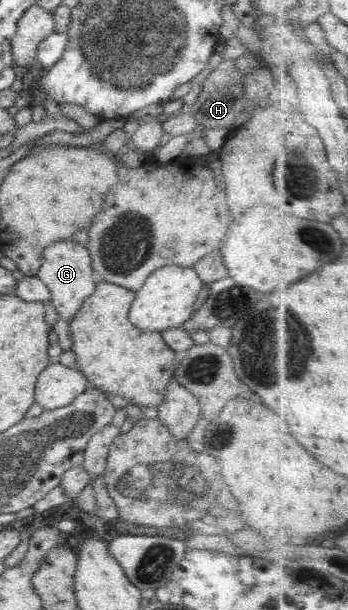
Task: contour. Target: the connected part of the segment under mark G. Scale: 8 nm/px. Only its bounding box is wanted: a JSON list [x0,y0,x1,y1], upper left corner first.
[36,240,98,322]

